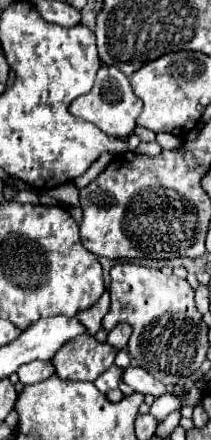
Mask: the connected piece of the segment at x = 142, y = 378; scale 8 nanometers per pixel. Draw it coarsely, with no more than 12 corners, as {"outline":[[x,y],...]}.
{"outline":[[125,368],[123,382],[155,398],[167,394],[165,384],[143,368]]}

